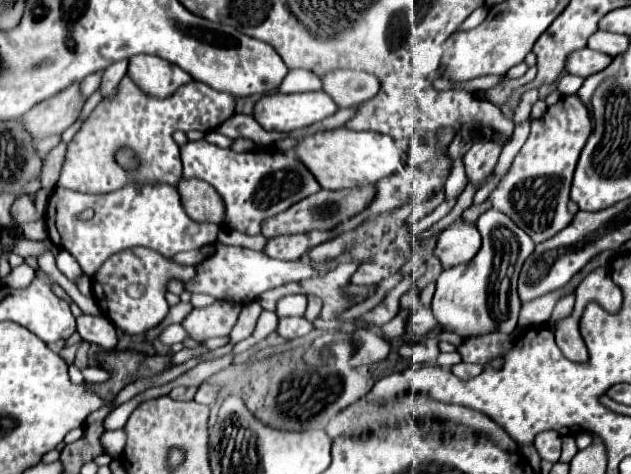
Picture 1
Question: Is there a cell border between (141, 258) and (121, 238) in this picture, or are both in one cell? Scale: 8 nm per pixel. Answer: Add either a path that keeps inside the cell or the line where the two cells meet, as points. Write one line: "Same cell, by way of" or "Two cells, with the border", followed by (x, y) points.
Two cells, with the border (92, 278), (105, 261), (127, 249), (146, 247), (147, 249), (157, 251), (163, 257), (172, 258)

